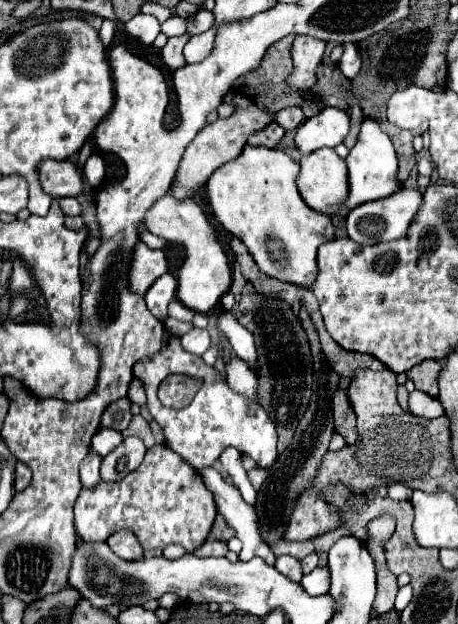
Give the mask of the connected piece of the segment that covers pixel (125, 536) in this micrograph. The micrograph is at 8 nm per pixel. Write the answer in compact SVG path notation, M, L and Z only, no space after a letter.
M117 530L107 538L107 544L119 558L125 558L125 560L143 558L143 548L131 530Z

